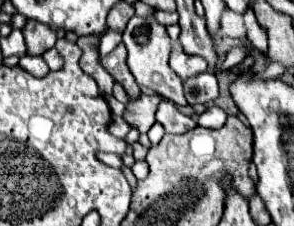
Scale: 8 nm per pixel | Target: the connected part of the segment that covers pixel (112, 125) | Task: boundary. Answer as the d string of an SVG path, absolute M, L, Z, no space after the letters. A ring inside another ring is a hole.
M115 115L112 116L108 126L109 126L109 132L112 135L116 137L121 137L123 139L131 130L131 127L124 121L122 117L115 116Z

